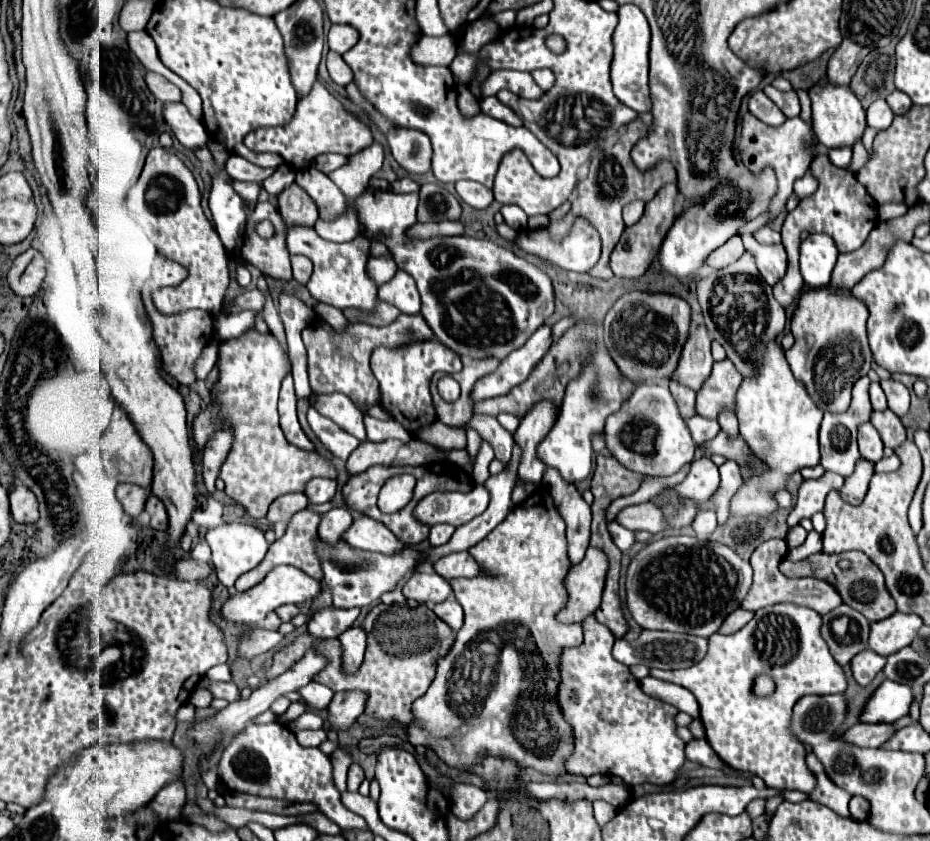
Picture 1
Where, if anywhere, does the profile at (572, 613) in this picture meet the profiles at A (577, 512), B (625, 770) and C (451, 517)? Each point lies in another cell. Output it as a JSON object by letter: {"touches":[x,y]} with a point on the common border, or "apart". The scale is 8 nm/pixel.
{"A":{"touches":[582,558]},"B":{"touches":[586,617]},"C":"apart"}

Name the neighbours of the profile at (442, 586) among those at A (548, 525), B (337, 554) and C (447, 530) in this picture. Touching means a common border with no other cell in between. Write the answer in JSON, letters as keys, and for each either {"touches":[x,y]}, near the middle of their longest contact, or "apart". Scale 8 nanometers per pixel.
{"A":{"touches":[450,587]},"B":{"touches":[410,575]},"C":"apart"}

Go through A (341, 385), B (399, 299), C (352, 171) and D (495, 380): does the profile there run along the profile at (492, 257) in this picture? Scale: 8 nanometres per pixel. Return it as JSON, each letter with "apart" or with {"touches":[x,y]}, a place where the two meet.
{"A":{"touches":[428,325]},"B":{"touches":[415,284]},"C":{"touches":[361,193]},"D":{"touches":[524,342]}}

